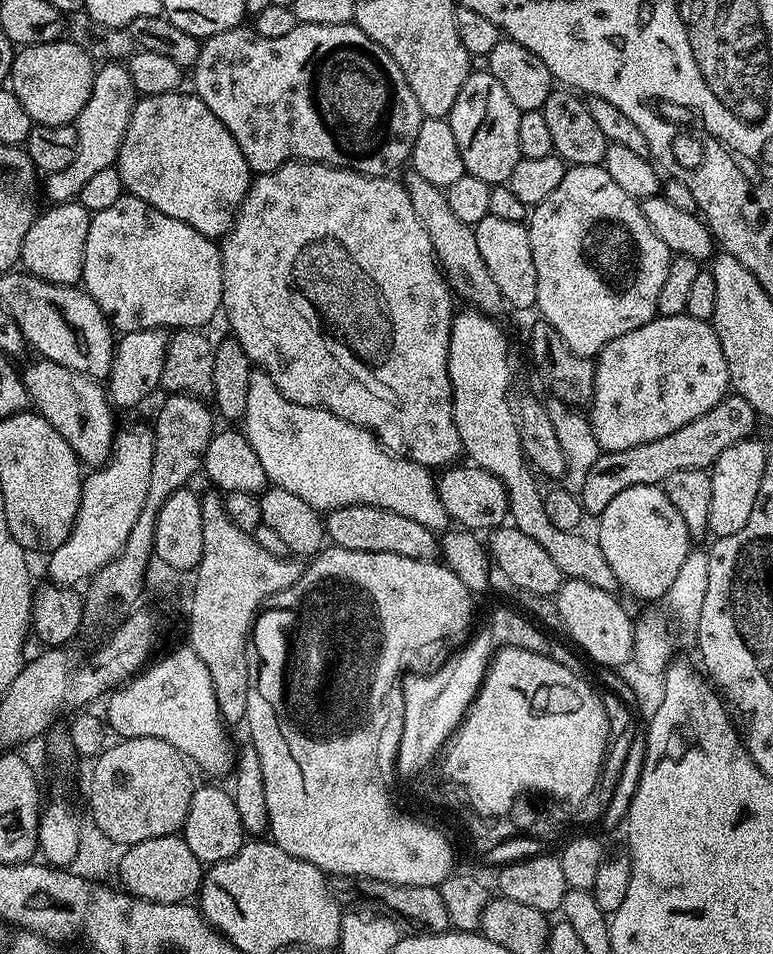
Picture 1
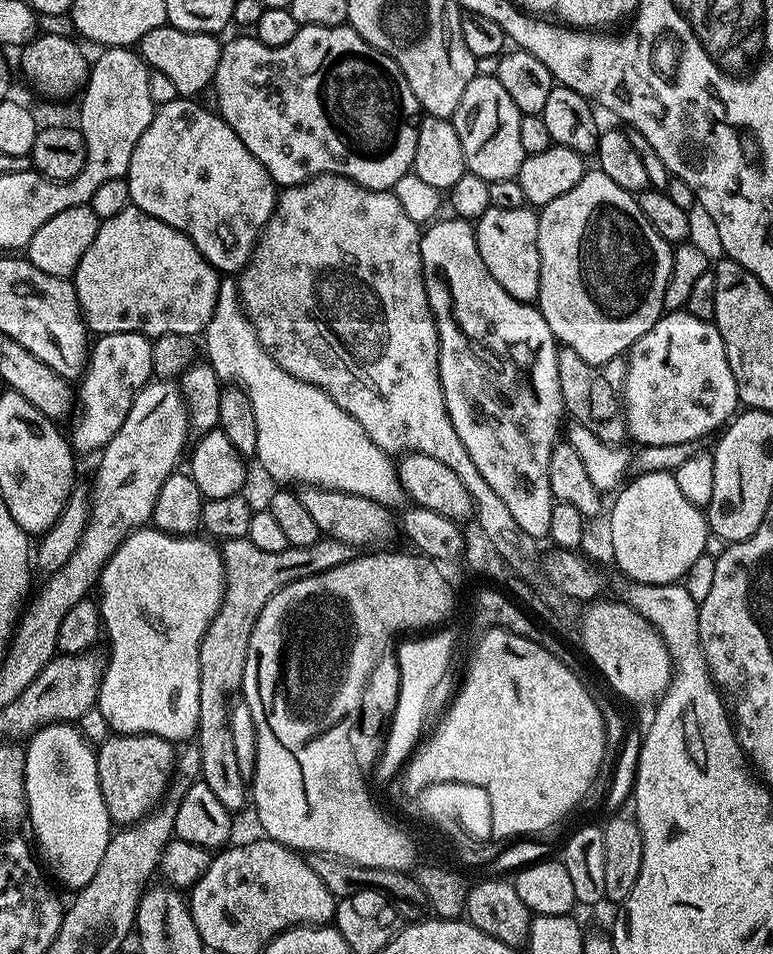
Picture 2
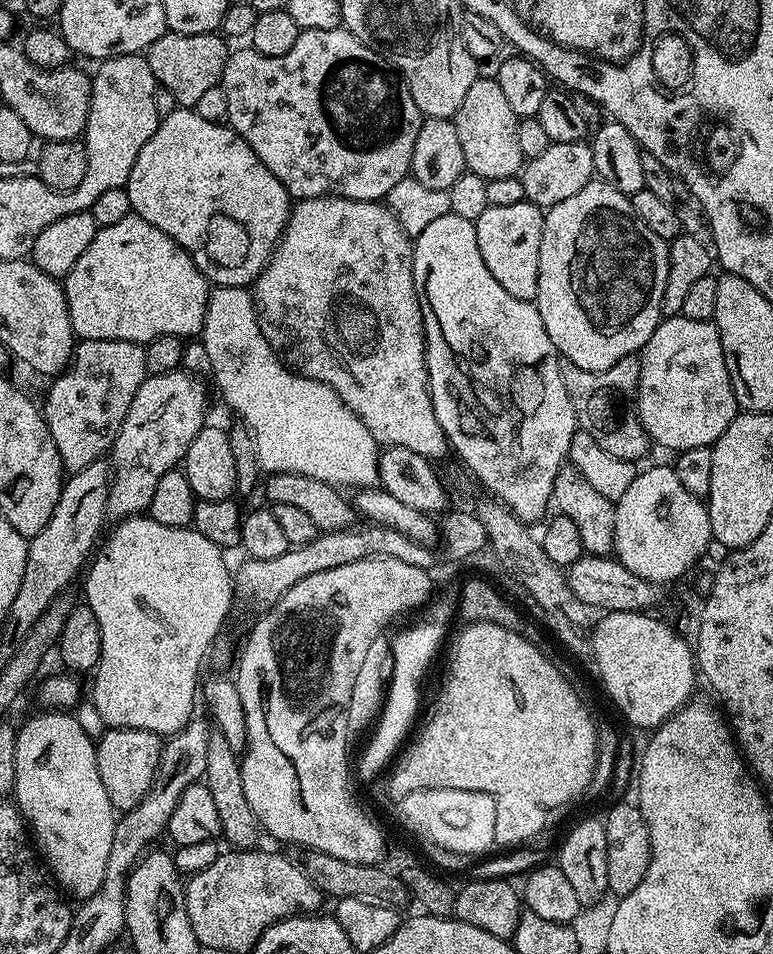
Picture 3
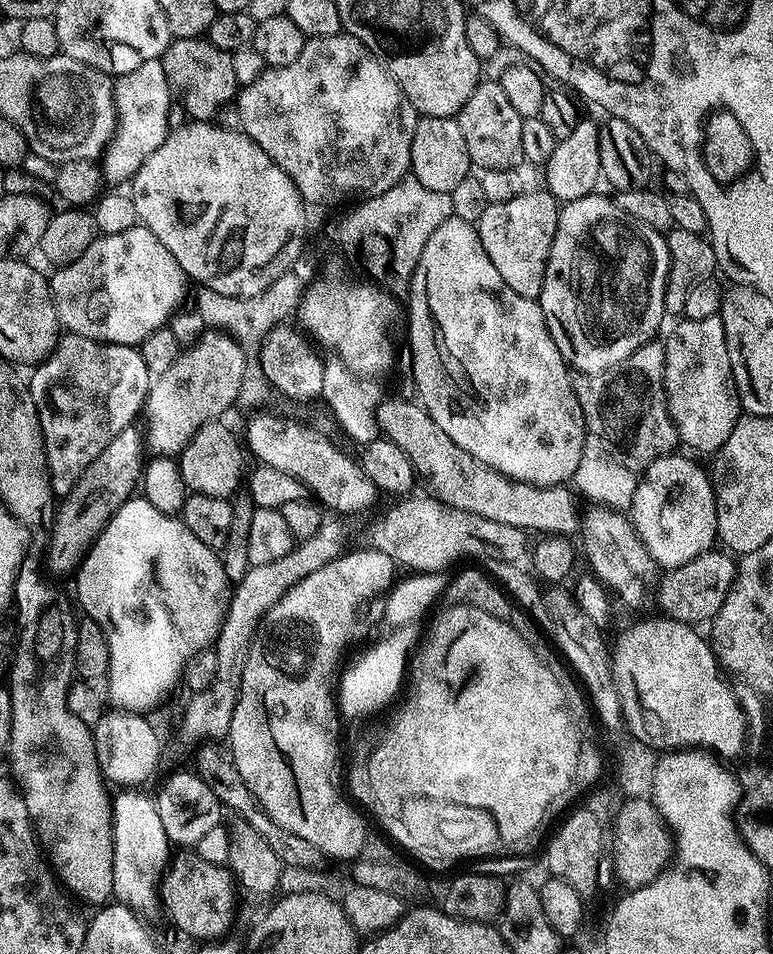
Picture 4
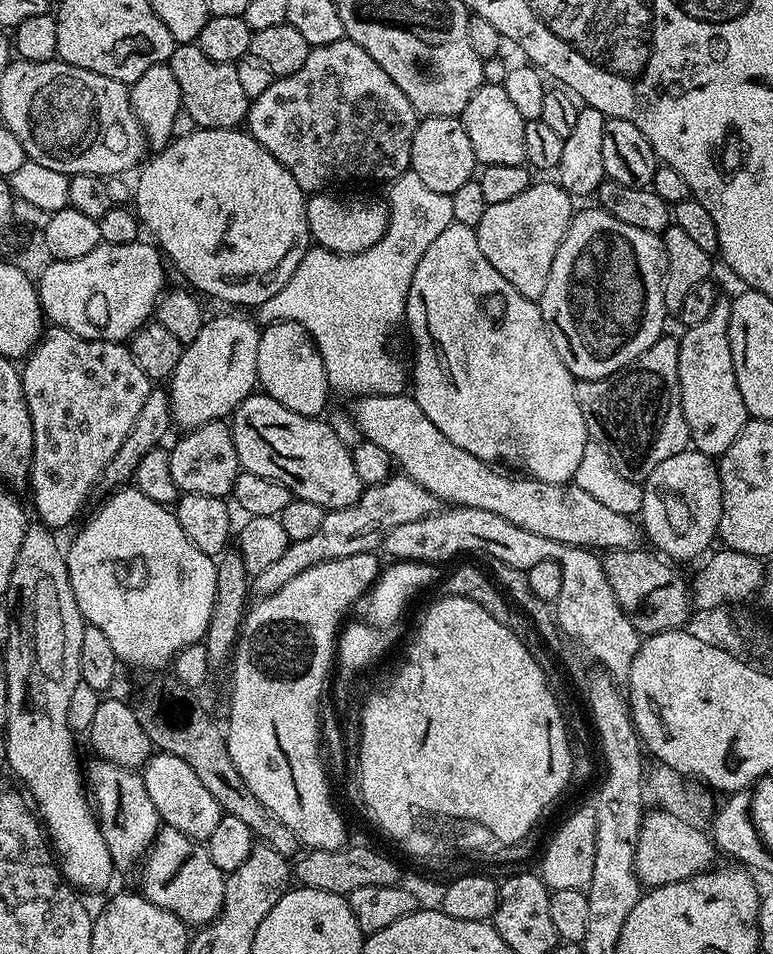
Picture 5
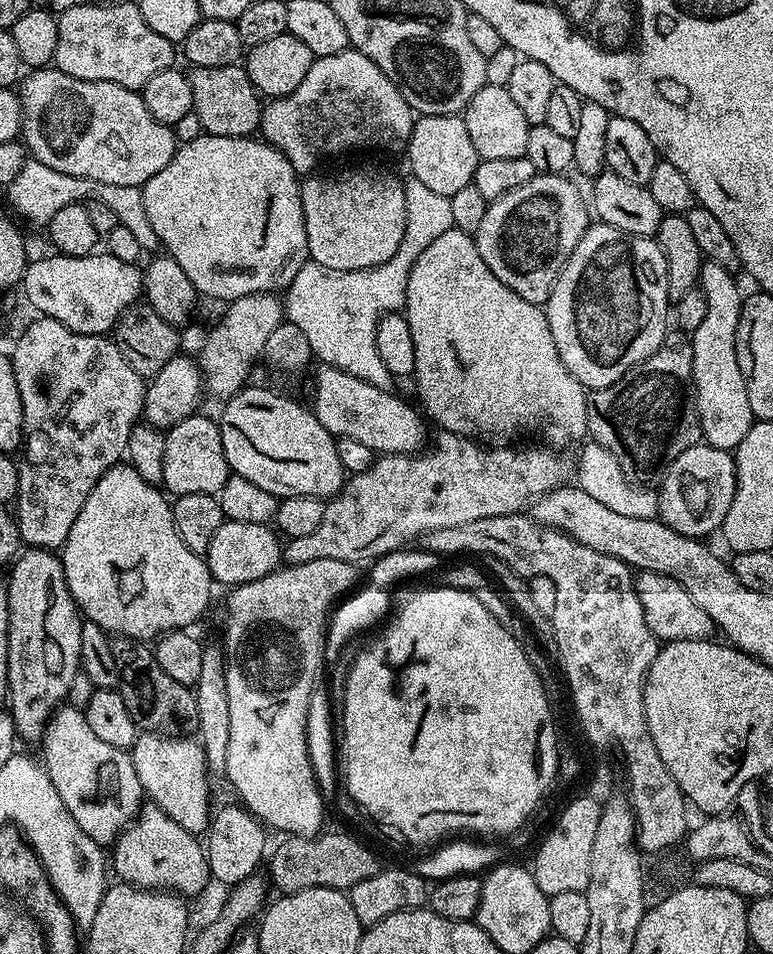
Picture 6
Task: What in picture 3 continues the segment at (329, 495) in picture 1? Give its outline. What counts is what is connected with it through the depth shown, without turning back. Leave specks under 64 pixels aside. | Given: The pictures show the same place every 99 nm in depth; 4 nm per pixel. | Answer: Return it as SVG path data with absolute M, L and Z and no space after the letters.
M246 352L246 354L242 354L242 358L230 362L228 366L213 366L210 372L213 377L216 377L216 384L220 387L221 398L245 420L241 421L247 425L256 440L260 466L265 473L293 472L294 474L306 474L310 478L318 478L327 484L334 484L340 490L345 490L344 488L352 488L351 490L371 488L379 481L381 449L378 447L374 437L370 434L370 430L366 430L366 426L344 405L342 398L338 398L338 394L334 394L334 390L329 384L320 384L317 380L312 380L308 376L294 374L293 369L278 362L278 360L264 360L264 352Z

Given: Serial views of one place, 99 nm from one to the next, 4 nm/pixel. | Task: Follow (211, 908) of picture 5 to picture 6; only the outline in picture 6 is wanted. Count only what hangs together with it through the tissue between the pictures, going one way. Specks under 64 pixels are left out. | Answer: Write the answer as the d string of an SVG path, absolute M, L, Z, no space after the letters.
M151 802L141 803L140 815L120 833L120 837L110 848L110 868L117 872L119 879L125 884L134 884L138 888L150 888L153 890L167 890L175 892L185 898L193 898L207 886L210 879L208 874L208 858L206 848L200 844L193 833L182 830L178 822L171 818Z

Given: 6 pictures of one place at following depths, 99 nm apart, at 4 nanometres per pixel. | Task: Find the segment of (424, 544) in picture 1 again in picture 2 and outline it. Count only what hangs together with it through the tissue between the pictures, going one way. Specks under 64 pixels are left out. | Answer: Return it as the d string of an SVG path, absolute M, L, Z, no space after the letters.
M304 486L298 495L302 506L318 526L321 537L331 538L354 550L380 550L398 536L398 516L393 509L382 506L365 496L349 492L334 492L329 488Z

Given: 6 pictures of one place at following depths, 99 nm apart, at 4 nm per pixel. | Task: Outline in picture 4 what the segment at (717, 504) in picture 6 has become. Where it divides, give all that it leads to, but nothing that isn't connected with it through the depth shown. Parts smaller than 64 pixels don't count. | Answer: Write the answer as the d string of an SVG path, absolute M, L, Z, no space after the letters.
M669 454L658 458L636 481L634 498L630 509L630 519L636 528L641 543L650 554L650 558L661 569L680 568L686 562L701 556L703 552L713 551L717 543L716 527L716 495L712 489L712 482L707 471L704 472L692 460L684 456Z

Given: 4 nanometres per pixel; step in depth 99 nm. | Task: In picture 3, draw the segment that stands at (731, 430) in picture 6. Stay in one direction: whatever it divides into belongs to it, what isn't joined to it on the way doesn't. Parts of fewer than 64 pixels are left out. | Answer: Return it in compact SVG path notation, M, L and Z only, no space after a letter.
M669 316L661 319L659 326L654 330L654 334L650 334L650 338L643 346L639 353L640 358L640 385L636 391L636 409L640 414L640 421L646 431L648 431L648 439L653 445L661 444L664 448L673 448L676 452L688 452L691 448L704 448L715 444L729 422L731 422L738 414L738 405L736 403L736 395L732 389L732 379L726 370L726 358L722 354L722 342L715 324L707 320L691 320L685 316Z

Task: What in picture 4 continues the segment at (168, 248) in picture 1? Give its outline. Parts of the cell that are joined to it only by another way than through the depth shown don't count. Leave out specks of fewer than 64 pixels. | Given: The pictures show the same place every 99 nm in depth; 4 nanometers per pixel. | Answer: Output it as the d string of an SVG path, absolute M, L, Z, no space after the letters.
M135 224L130 230L122 230L122 234L109 236L97 235L96 241L89 246L86 254L78 258L78 262L57 267L50 276L52 301L61 325L71 335L97 340L103 344L131 344L139 346L154 330L165 327L177 314L180 303L188 296L190 281L182 266L154 238L151 230L143 224Z

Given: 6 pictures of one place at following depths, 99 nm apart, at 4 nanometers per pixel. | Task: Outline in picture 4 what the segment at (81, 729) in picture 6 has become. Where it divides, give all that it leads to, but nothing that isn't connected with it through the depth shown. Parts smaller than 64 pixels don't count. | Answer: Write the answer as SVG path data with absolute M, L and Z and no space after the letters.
M120 790L115 793L112 800L112 849L114 850L114 886L112 887L112 894L115 903L124 904L132 912L136 913L141 918L149 918L161 907L162 899L160 897L160 884L164 879L165 871L170 863L170 845L166 838L166 830L162 830L162 818L158 818L158 810L155 803L151 799L144 797L140 790Z

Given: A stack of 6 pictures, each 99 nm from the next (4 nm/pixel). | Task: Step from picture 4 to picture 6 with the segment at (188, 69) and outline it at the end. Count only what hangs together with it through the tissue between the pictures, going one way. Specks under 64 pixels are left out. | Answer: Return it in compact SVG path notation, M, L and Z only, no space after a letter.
M240 64L230 66L206 66L192 68L187 73L192 91L192 111L198 114L198 122L202 122L205 133L209 136L246 136L251 137L260 127L262 97L250 82L247 72Z

